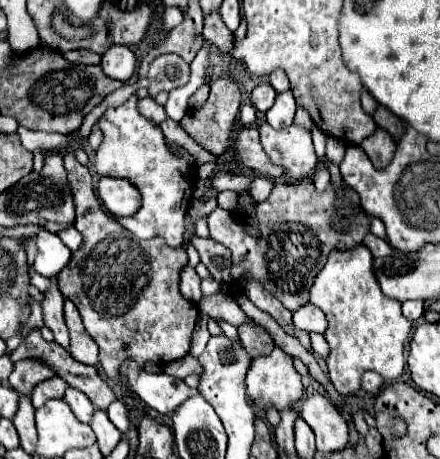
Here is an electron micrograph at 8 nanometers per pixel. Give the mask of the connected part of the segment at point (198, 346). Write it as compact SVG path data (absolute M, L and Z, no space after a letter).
M200 314L198 324L196 324L196 330L194 330L194 336L192 336L192 350L190 350L190 354L192 354L192 356L200 356L200 354L204 352L204 348L206 348L208 340L210 340L208 320L210 320L210 316Z

